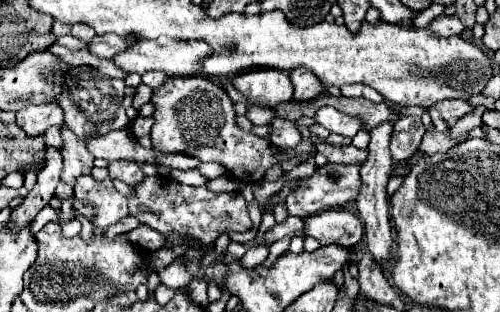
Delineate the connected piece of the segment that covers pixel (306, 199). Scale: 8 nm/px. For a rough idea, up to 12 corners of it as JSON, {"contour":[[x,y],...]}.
{"contour":[[323,165],[285,201],[309,217],[353,201],[359,165]]}

